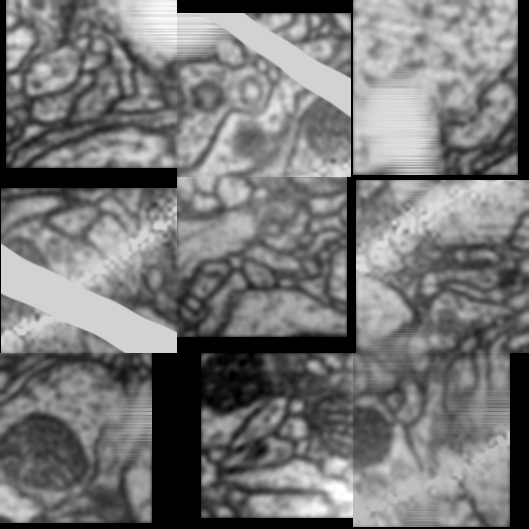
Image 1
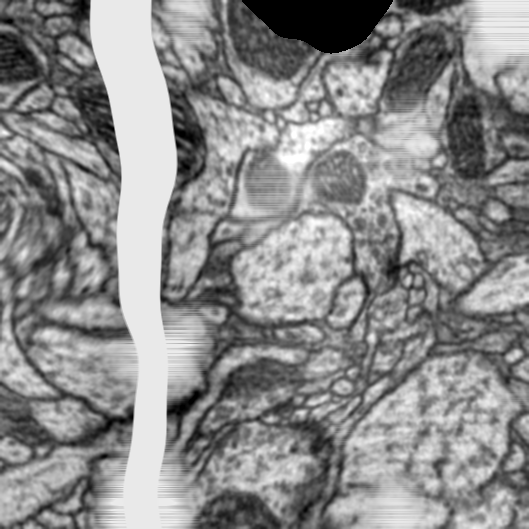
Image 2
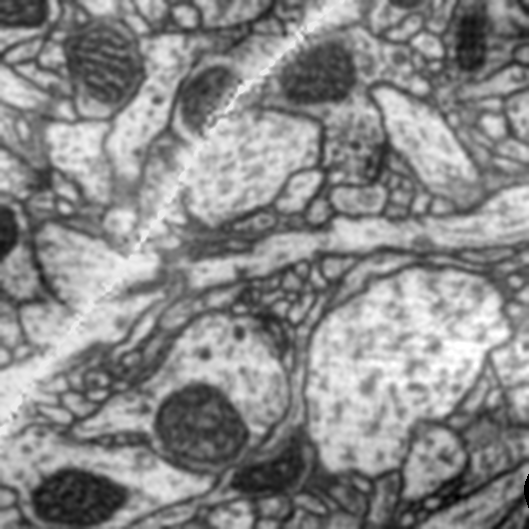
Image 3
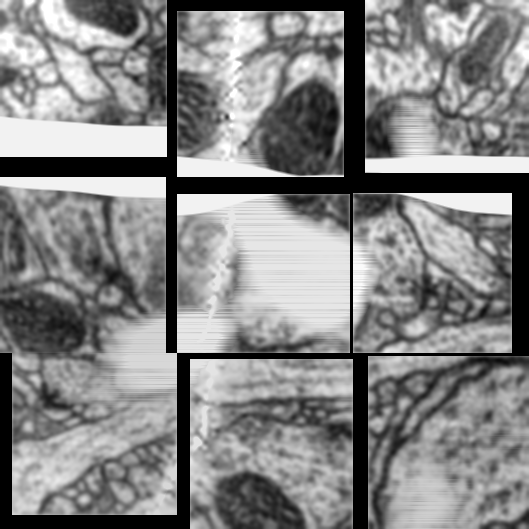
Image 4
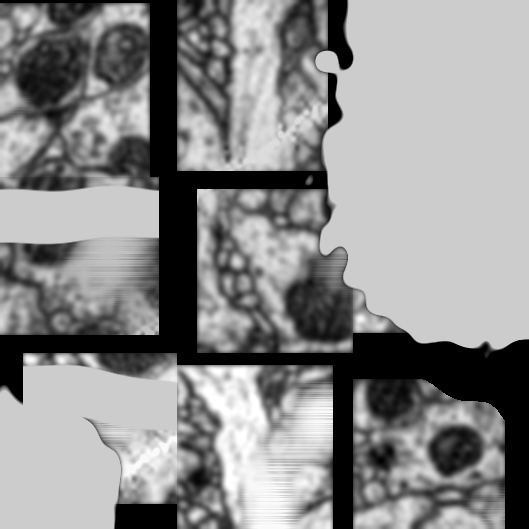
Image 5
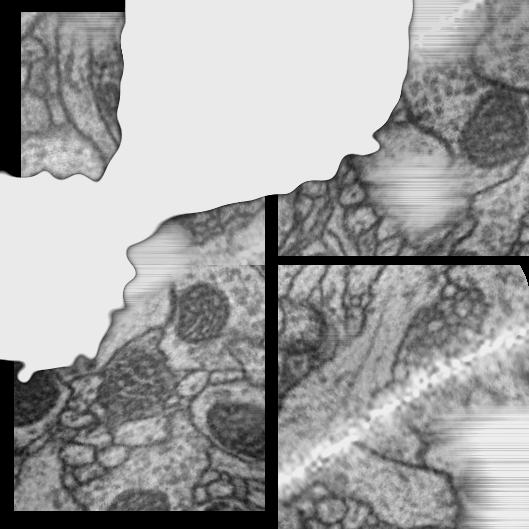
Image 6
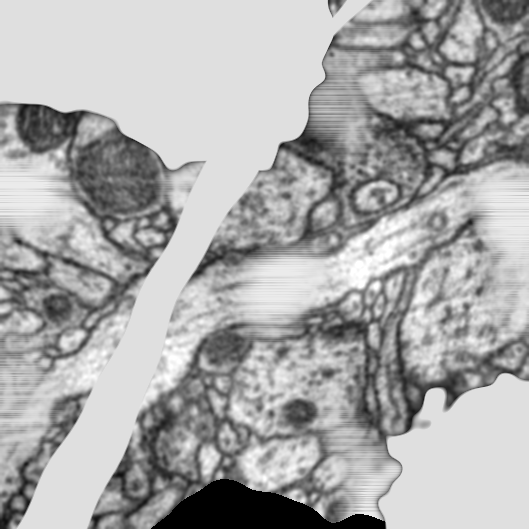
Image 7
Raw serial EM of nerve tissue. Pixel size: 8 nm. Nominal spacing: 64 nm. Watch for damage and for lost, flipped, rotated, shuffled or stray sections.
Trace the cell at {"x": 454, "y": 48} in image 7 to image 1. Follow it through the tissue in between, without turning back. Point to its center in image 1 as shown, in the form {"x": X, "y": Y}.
{"x": 109, "y": 234}

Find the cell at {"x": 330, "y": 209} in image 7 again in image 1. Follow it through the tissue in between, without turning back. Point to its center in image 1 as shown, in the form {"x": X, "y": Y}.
{"x": 16, "y": 46}

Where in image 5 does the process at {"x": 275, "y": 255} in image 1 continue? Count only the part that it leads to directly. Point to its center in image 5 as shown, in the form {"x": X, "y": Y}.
{"x": 201, "y": 442}

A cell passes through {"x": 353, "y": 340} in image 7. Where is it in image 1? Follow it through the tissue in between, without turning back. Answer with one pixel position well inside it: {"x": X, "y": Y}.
{"x": 43, "y": 438}

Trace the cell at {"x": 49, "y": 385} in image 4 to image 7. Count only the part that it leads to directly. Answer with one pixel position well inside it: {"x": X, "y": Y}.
{"x": 59, "y": 311}

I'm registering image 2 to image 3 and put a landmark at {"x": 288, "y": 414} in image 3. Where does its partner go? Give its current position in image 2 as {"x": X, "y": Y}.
{"x": 321, "y": 494}

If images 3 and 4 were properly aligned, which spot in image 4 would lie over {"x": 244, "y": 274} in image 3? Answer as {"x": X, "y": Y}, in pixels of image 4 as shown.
{"x": 311, "y": 389}

